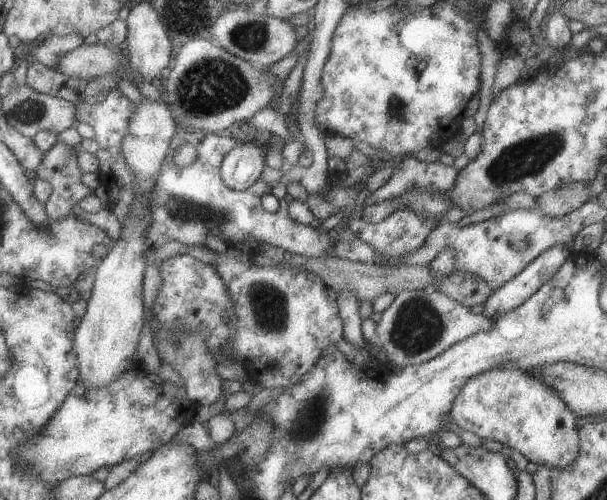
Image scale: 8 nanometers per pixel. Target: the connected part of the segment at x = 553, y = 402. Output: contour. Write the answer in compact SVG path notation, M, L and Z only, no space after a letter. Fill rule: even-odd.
M498 368L470 378L456 396L450 413L462 430L519 450L535 464L564 469L578 459L576 415L542 379L523 369Z

